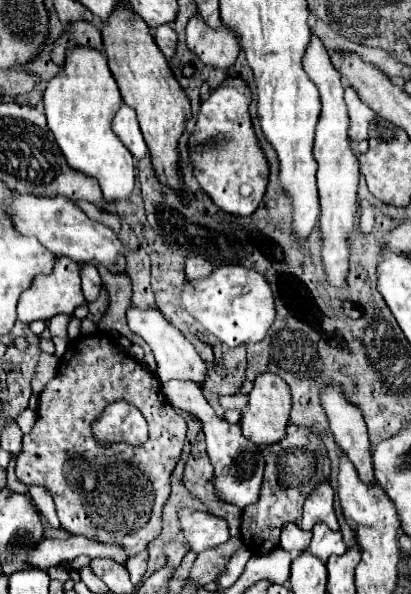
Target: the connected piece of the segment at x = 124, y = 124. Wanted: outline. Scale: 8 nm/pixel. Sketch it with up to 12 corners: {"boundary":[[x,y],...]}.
{"boundary":[[122,104],[112,132],[136,160],[146,156],[136,112]]}

